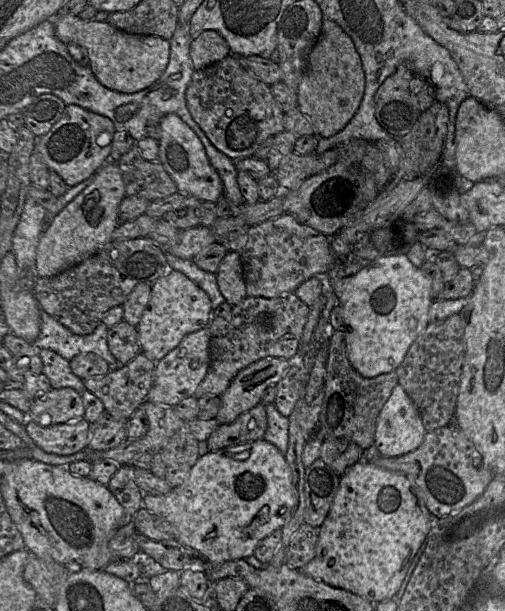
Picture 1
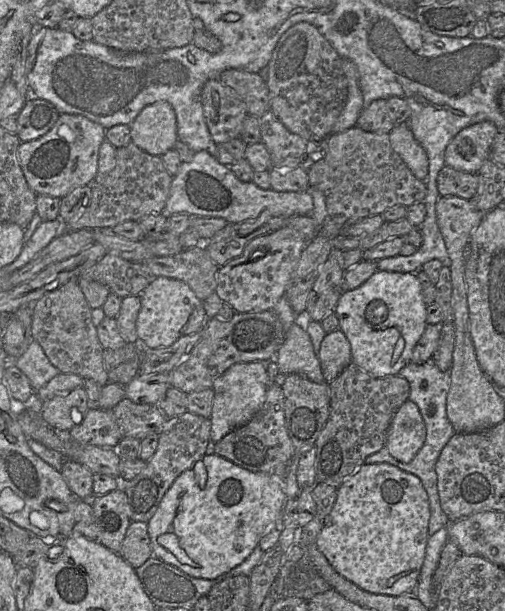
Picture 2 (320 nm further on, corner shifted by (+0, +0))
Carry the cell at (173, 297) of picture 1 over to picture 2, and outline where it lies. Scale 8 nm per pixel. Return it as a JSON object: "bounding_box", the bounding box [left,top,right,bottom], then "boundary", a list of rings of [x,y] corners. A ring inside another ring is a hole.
{"bounding_box":[133,277,207,349],"boundary":[[[152,277],[139,297],[141,308],[136,320],[138,339],[133,344],[142,349],[169,347],[180,337],[201,331],[207,320],[203,301],[183,281]]]}

